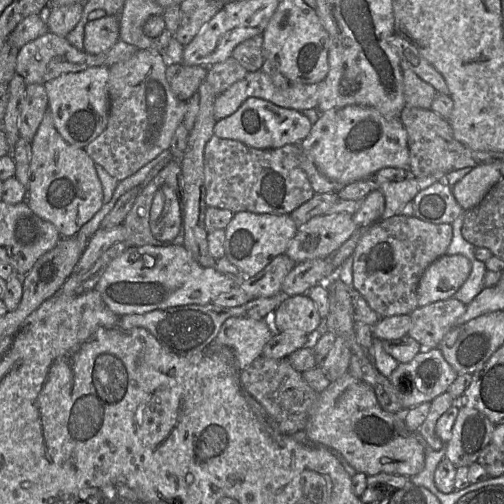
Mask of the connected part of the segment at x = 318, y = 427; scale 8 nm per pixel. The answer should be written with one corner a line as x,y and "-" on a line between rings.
349,372
332,381
319,394
304,431
313,444
337,450
351,467
366,476
388,473
411,478
420,473
425,466
425,453
423,446
418,441
418,432
412,432
407,428
404,414
402,412
389,413
383,410
377,401
373,388

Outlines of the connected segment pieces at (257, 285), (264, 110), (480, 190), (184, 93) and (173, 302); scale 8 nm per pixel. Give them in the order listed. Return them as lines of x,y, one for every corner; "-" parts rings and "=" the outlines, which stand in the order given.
286,253
281,254
255,276
246,277
239,287
250,299
275,296
281,293
285,277
295,266
=
249,97
233,114
216,122
214,134
222,139
240,141
256,149
276,149
288,144
300,145
309,135
311,128
312,124
301,111
280,107
264,99
=
479,165
459,180
451,192
458,204
465,210
471,210
480,204
489,190
502,178
497,166
=
168,63
166,67
166,79
172,92
179,100
185,102
198,92
207,74
208,68
205,66
=
179,244
128,248
108,263
95,289
107,307
121,317
189,304
210,304
235,286
232,277
216,268
201,266
185,246

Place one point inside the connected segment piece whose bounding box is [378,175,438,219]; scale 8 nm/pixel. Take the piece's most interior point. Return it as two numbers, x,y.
397,194

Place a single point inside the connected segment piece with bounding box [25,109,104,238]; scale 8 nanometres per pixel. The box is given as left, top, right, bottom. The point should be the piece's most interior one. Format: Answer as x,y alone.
64,188

